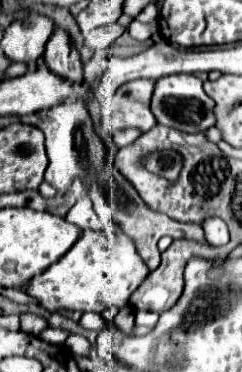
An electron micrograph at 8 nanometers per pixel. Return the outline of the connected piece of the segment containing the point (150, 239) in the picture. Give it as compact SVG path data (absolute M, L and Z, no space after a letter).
M74 102L74 104L68 104L68 106L62 104L58 108L50 108L46 112L34 114L34 116L20 116L18 120L22 124L30 124L30 126L40 128L46 136L46 152L48 152L50 164L46 168L46 178L44 180L48 184L52 184L54 188L60 188L60 186L64 188L64 186L70 186L76 176L82 176L82 180L86 184L90 184L90 188L92 188L90 198L92 198L92 204L94 204L94 210L98 212L98 216L110 216L110 220L114 220L114 224L126 236L130 236L134 240L140 258L144 260L144 264L150 270L154 270L156 266L159 266L161 261L160 252L165 251L170 246L173 242L172 238L174 240L204 242L204 232L202 232L200 226L196 226L196 224L178 224L172 218L168 218L164 212L152 210L136 194L132 184L126 178L122 178L122 174L114 168L114 164L106 164L106 148L104 148L102 140L94 134L90 114L88 114L88 110L84 108L82 102Z

